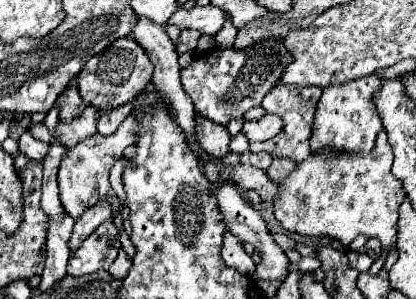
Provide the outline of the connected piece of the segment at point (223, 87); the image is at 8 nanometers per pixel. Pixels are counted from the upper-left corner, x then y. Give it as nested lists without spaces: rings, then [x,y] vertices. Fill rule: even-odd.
[[[263,40],[247,50],[233,50],[233,48],[213,48],[209,52],[197,54],[195,62],[189,68],[181,70],[183,90],[191,96],[195,104],[195,112],[219,122],[227,124],[231,118],[243,116],[249,108],[261,106],[265,94],[277,84],[283,66],[291,62],[291,54],[287,54],[283,40]],[[197,58],[217,58],[211,62],[197,62]]]

